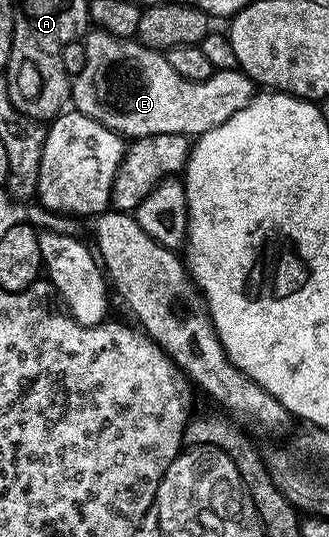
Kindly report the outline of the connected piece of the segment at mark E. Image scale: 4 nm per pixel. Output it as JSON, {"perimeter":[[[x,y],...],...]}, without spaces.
{"perimeter":[[[93,30],[84,40],[85,61],[81,73],[71,80],[72,107],[125,138],[172,132],[196,138],[227,122],[231,114],[247,107],[255,95],[252,78],[240,70],[217,70],[210,80],[191,82],[171,70],[171,62],[164,54],[136,38]]]}

